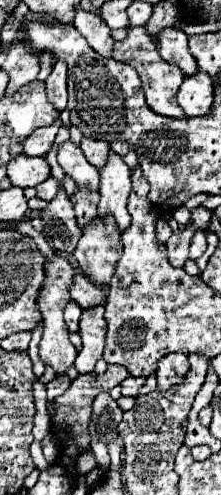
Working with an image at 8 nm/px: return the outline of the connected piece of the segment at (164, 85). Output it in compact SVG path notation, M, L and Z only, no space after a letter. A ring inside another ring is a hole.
M130 27L126 39L118 41L114 45L110 57L120 63L128 63L138 71L140 81L142 81L142 91L146 95L146 103L154 113L164 115L164 117L174 117L174 119L186 119L186 113L180 109L180 105L176 101L176 93L184 81L182 71L176 65L166 65L166 61L162 61L162 57L158 57L158 49L156 49L154 41L146 35L144 27Z

